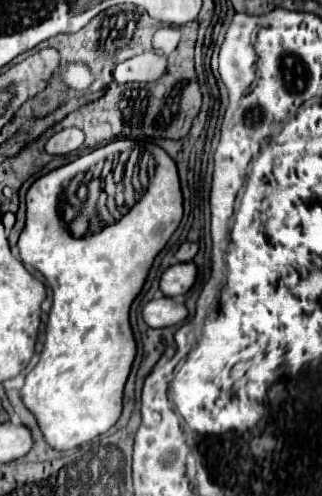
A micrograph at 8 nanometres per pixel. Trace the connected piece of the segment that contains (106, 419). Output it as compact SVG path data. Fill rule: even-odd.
M123 138L123 139L120 139L120 140L117 140L117 141L114 141L114 142L112 142L112 143L109 143L109 144L107 144L107 145L105 145L105 146L103 146L103 147L101 147L101 148L98 148L98 149L96 149L96 150L94 150L94 152L90 152L90 154L86 154L86 156L80 156L80 160L74 160L74 162L72 162L72 164L68 164L68 166L62 166L62 168L56 168L56 170L52 170L52 172L50 172L50 174L46 174L46 176L42 176L42 178L40 178L40 180L38 180L38 182L36 182L36 184L34 184L34 186L30 186L30 190L28 190L28 196L26 196L26 206L28 206L28 212L26 212L26 226L24 226L24 230L22 230L22 234L20 234L20 240L18 240L18 248L20 248L20 258L22 258L22 262L26 262L26 264L32 264L32 266L34 266L34 268L36 268L36 270L38 270L38 272L42 272L42 276L44 276L44 278L46 278L46 280L48 280L48 282L50 282L50 288L52 288L52 290L54 290L54 302L52 302L52 308L50 308L50 314L48 314L48 322L46 322L46 340L44 340L44 350L42 350L42 352L40 352L40 360L38 360L38 364L36 364L36 366L34 366L34 368L32 368L32 370L30 370L30 372L28 372L28 374L26 374L26 380L24 380L24 386L22 386L22 390L20 390L20 398L22 398L22 402L24 402L24 406L26 406L26 408L28 408L28 410L30 410L30 412L32 412L32 414L34 414L34 418L36 418L36 422L38 422L38 426L40 426L40 432L42 432L42 434L44 434L44 440L46 440L46 442L48 442L48 444L50 444L50 448L54 448L54 450L56 450L56 452L64 452L64 450L72 450L72 448L78 448L78 446L82 446L82 444L84 444L84 442L90 442L90 440L94 440L94 438L96 438L96 436L100 436L100 434L104 434L104 432L108 432L108 430L110 430L110 428L112 428L112 426L114 426L114 424L116 424L116 422L118 422L118 418L120 418L120 414L122 414L122 392L124 392L124 384L126 384L126 380L128 380L128 374L130 374L130 368L132 368L132 362L134 362L134 356L136 356L136 342L134 342L134 336L132 336L132 332L130 332L130 322L128 322L128 310L130 310L130 304L132 304L132 300L134 300L134 298L136 298L136 296L138 296L138 292L140 292L140 288L142 288L142 284L144 284L144 280L146 280L146 276L148 276L148 270L150 270L150 266L152 266L152 260L154 260L154 258L156 258L156 254L158 254L158 252L160 252L160 250L162 250L162 248L164 248L164 246L166 246L166 242L168 242L168 240L170 240L170 236L172 236L172 234L174 234L174 230L176 230L176 228L178 228L178 224L180 224L180 220L182 220L182 192L180 192L180 180L178 180L178 170L176 170L176 164L174 164L174 162L172 162L172 158L170 158L170 156L168 156L168 154L166 154L166 152L164 152L164 150L160 150L160 148L154 148L154 144L140 144L140 146L138 146L138 148L134 148L134 147L136 147L136 143L135 143L135 142L134 142L134 141L133 141L133 140L132 140L132 139L129 139L129 138ZM130 148L134 148L134 150L140 150L140 152L138 152L138 156L140 156L140 158L138 158L138 162L142 162L142 166L146 166L146 168L152 168L152 172L154 172L154 164L158 164L158 172L154 172L154 176L152 176L152 178L150 178L150 182L148 182L148 192L146 192L146 194L144 194L144 196L142 196L142 198L140 198L140 200L138 200L138 202L136 202L136 204L134 204L134 206L132 206L132 208L130 208L130 210L128 210L128 214L126 214L126 216L122 216L122 218L120 218L120 220L118 220L118 222L116 222L116 224L110 224L110 226L106 226L106 228L102 228L102 230L96 230L96 224L94 224L94 218L92 218L92 216L80 216L80 208L78 208L78 206L76 206L76 202L64 202L64 200L66 200L66 196L64 196L64 184L66 184L66 182L70 182L70 180L72 180L72 178L74 178L74 176L78 176L78 174L80 174L80 172L82 172L82 174L86 174L86 172L88 172L88 170L90 170L90 168L92 168L92 166L96 166L96 164L100 164L100 163L101 163L101 162L103 162L103 163L105 163L105 162L109 162L109 163L110 163L110 162L111 162L111 161L112 161L112 160L113 160L113 157L112 157L112 156L111 156L111 155L112 155L112 154L113 154L113 153L116 153L116 152L118 152L118 153L117 153L117 154L120 154L120 153L121 153L121 152L122 152L122 150L123 150L123 151L124 151L124 150L125 150L125 151L126 151L126 150L128 150L128 149L130 149Z

